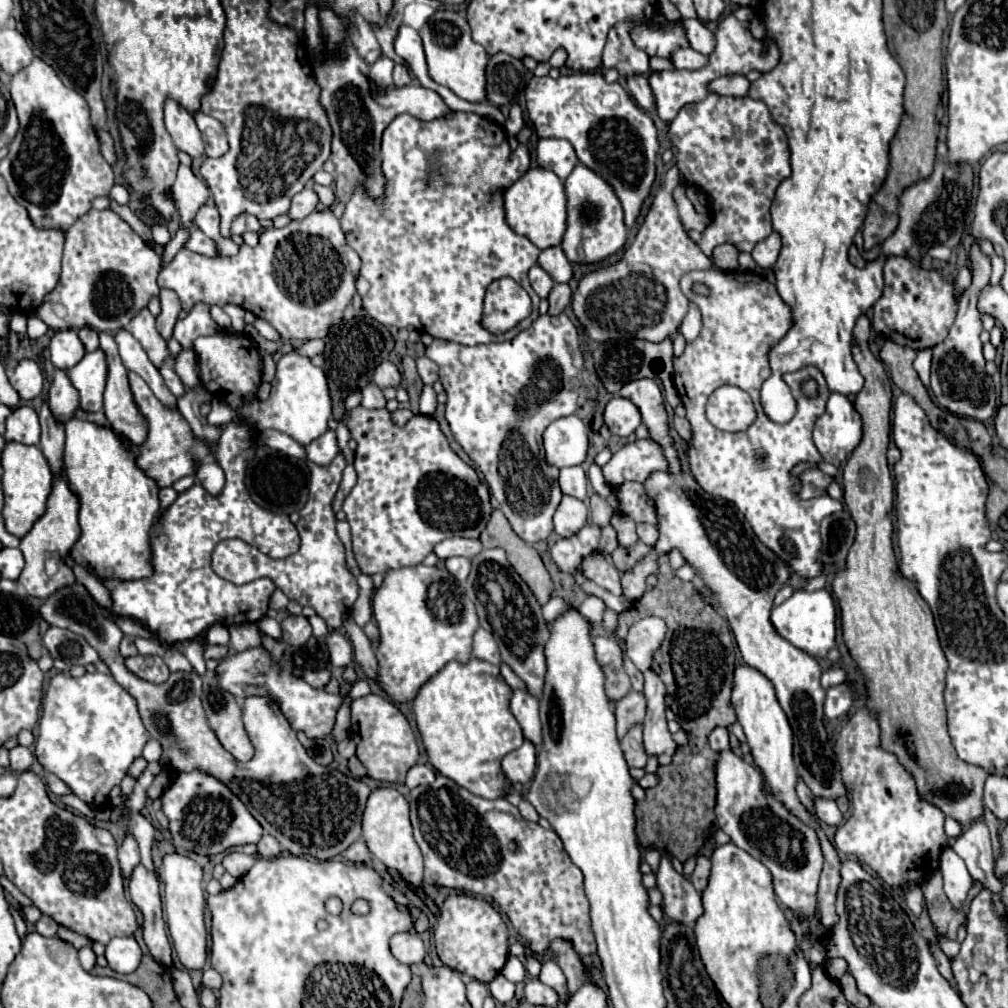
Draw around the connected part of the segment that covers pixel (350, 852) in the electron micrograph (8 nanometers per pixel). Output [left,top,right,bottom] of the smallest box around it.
[344,839,370,863]

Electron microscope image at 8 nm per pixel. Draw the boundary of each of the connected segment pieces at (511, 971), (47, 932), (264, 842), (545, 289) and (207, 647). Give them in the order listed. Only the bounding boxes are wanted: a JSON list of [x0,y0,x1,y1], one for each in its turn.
[[502,957,526,983],[34,915,60,937],[258,833,282,859],[530,265,554,299],[202,641,230,659]]

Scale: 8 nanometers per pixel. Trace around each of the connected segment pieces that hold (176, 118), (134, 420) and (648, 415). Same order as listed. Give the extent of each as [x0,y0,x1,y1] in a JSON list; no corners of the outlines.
[[164,99,204,157],[100,333,148,445],[620,379,680,473]]

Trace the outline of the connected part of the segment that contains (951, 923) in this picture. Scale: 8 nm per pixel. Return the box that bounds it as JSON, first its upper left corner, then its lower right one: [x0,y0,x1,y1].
[922,873,968,941]

